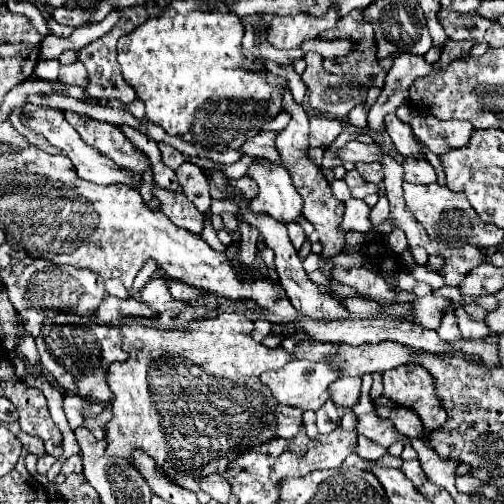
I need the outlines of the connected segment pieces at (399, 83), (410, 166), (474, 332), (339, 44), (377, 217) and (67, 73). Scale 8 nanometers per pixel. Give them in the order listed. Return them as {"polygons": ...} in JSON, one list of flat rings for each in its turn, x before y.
{"polygons":[[[393,54,393,68,387,72,387,80,381,96,369,110,369,126,373,130,383,130,383,116,395,112,397,106,409,102,409,86,433,72,433,66,427,64,423,56,415,54]],[[405,158,405,180,413,184,431,184,437,182,437,170,427,158]],[[455,308,455,316,457,316,457,324,459,324,459,328,461,328,461,334,463,334,465,338,475,340,477,336,483,336,485,332,489,332,489,328,487,328,485,322,473,320,463,308]],[[317,38,317,40,309,40,309,44,303,44,301,48,305,52,315,50,323,58,339,58,339,56,349,56,353,52,353,48,355,48,355,42,349,40,349,38,337,38,337,40]],[[379,196,379,202,371,208,371,214,369,214,369,218,371,218,371,224,373,226,379,226,379,224,383,224,383,220,389,216,389,202,387,202,387,196]],[[77,60,69,66,61,66,59,68,59,80,65,84,73,84,73,86,81,86,85,88,89,84,89,74,85,70,85,66]]]}

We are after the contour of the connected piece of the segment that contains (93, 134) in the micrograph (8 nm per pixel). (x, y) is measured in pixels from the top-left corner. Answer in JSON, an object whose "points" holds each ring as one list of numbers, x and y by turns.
{"points":[[65,112,65,118,77,128,85,144,93,144,95,148,99,148,99,152,117,162,119,168,123,166,131,172,143,174,151,166,149,158,131,144,131,140,121,132,119,126,97,122,75,112]]}

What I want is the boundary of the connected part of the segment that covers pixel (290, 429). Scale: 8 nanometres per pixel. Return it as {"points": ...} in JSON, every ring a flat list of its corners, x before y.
{"points":[[279,404,277,406,277,430,275,434,281,438,293,438,297,436,297,432,301,430,303,424,303,410,295,408,295,406,285,406]]}

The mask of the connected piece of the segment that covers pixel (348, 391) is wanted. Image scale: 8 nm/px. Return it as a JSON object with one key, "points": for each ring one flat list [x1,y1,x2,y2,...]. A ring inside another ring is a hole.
{"points":[[343,376,329,386,329,392,337,408,353,408,361,400,361,376]]}

